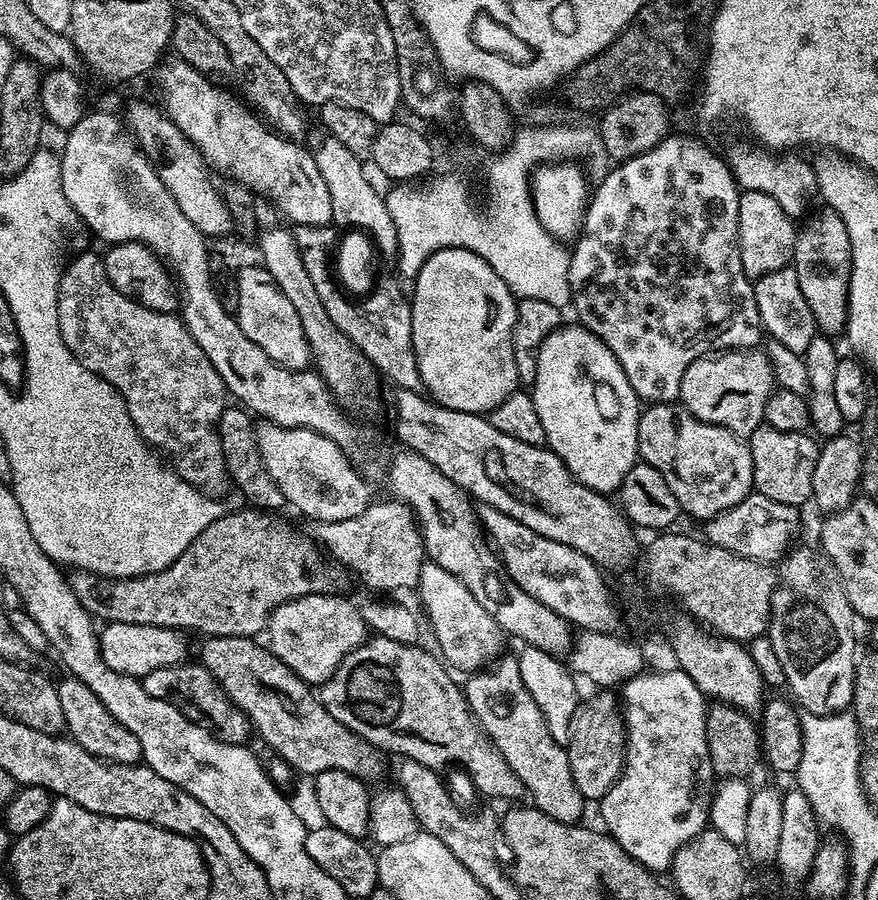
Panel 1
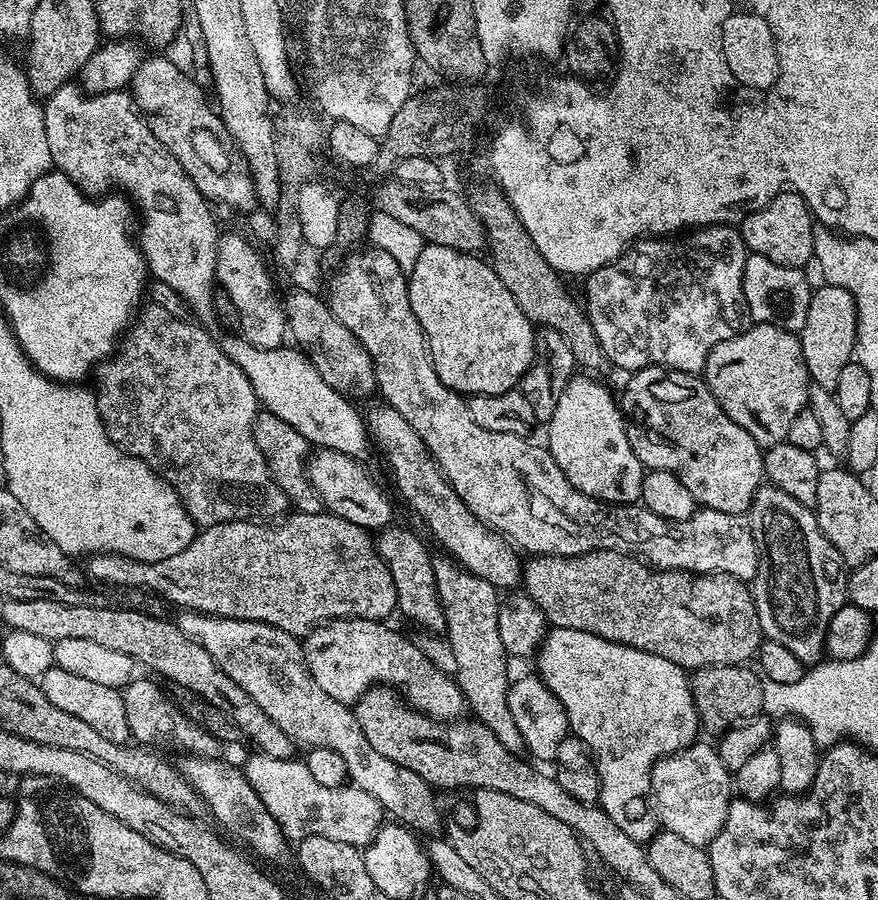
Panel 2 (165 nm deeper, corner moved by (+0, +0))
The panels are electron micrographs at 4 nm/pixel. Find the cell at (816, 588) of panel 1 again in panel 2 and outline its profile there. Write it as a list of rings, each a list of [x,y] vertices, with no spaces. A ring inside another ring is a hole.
[[[770,483],[756,491],[754,502],[746,513],[746,523],[754,530],[756,552],[760,556],[756,577],[751,580],[750,587],[761,633],[767,639],[786,646],[786,650],[806,666],[821,663],[830,618],[834,618],[846,602],[846,576],[843,571],[840,573],[842,561],[838,550],[834,550],[826,534],[822,534],[813,509],[802,506],[798,498],[790,498],[786,490],[778,490]]]

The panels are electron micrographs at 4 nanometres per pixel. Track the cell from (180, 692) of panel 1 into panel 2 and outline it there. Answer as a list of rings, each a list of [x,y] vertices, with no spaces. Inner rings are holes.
[[[133,678],[124,685],[124,705],[126,706],[126,722],[130,726],[132,740],[137,745],[156,746],[159,740],[173,740],[185,753],[206,758],[217,758],[221,755],[221,741],[215,740],[204,728],[190,721],[180,712],[175,703],[170,702],[170,696],[163,692],[157,681],[139,680]]]

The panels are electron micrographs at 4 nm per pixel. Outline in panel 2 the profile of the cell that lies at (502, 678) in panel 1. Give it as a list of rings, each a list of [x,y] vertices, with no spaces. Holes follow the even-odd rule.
[[[440,554],[433,559],[434,586],[444,611],[444,627],[448,644],[452,647],[452,660],[456,663],[454,679],[464,695],[471,715],[481,724],[485,724],[506,746],[506,750],[520,754],[525,751],[522,734],[518,734],[518,725],[514,723],[514,714],[510,714],[508,701],[508,663],[510,657],[502,646],[502,637],[498,634],[498,610],[501,593],[486,578],[478,578],[474,573],[457,564],[451,556]]]

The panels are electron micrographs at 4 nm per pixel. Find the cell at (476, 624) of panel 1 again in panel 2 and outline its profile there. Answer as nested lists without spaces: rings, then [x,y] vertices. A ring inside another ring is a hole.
[[[389,526],[379,533],[376,540],[376,550],[380,553],[380,557],[388,563],[390,570],[390,578],[394,578],[394,590],[396,591],[396,607],[399,615],[409,616],[416,624],[422,624],[429,628],[432,632],[443,633],[444,627],[444,611],[440,605],[440,599],[436,593],[434,586],[434,566],[432,565],[433,553],[428,553],[428,548],[411,532],[408,528],[396,528],[397,526]]]

